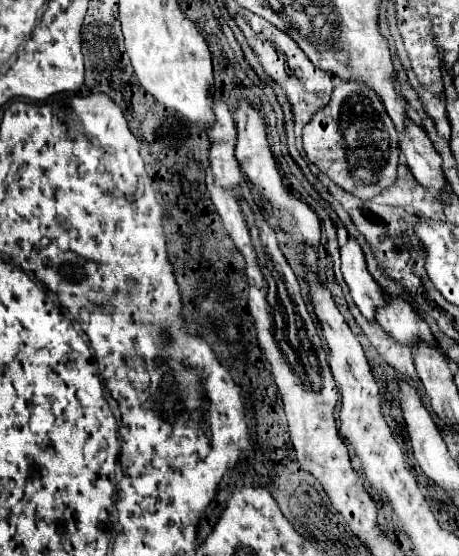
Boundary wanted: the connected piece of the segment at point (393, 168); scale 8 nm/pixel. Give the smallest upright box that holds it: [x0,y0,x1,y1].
[303,79,399,199]

